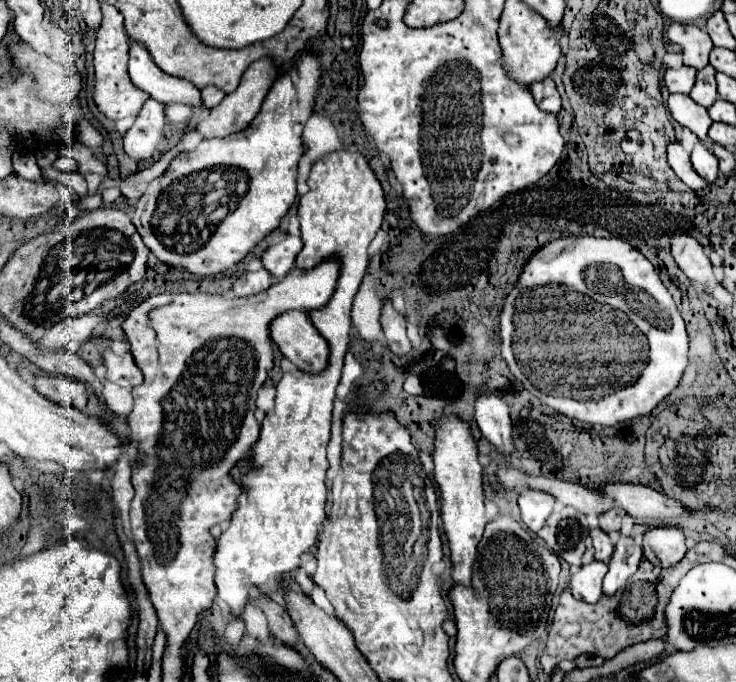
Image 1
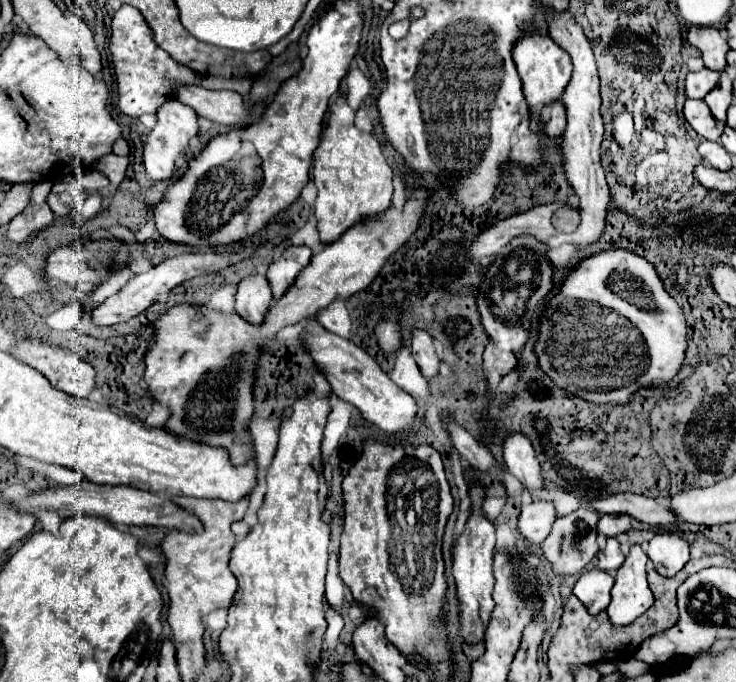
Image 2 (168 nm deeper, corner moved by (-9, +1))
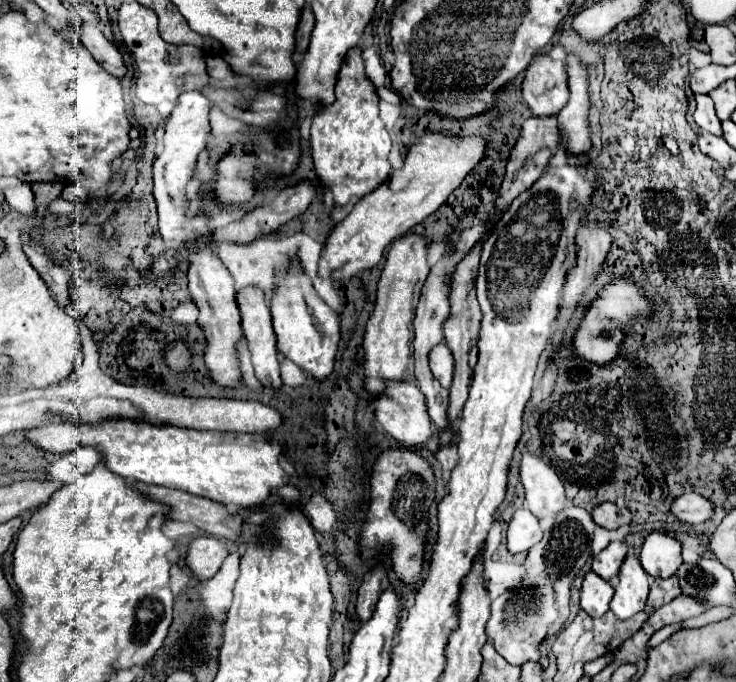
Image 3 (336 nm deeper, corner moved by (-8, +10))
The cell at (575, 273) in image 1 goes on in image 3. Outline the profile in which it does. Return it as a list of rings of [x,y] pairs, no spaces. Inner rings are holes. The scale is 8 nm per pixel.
[[[624,276],[616,278],[614,282],[604,286],[604,292],[600,292],[600,298],[590,306],[588,314],[584,316],[582,328],[578,330],[578,334],[574,338],[576,354],[590,362],[610,364],[620,354],[620,342],[624,338],[622,324],[628,322],[632,316],[646,314],[650,310],[652,310],[652,302],[628,278],[624,278]]]

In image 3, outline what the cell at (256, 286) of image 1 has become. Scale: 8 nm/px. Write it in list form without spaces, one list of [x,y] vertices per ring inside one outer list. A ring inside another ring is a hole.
[[[250,286],[246,290],[240,292],[238,296],[238,306],[242,312],[242,330],[244,330],[244,338],[248,340],[248,350],[252,354],[252,364],[256,370],[256,378],[262,382],[262,386],[268,388],[280,388],[282,380],[280,380],[280,364],[278,364],[278,350],[276,350],[276,336],[274,336],[274,328],[272,328],[272,318],[270,318],[270,308],[264,302],[264,292],[256,286]]]

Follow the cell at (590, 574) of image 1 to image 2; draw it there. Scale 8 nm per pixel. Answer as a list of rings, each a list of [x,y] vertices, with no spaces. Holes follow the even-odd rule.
[[[591,569],[581,573],[573,593],[591,613],[599,613],[609,605],[609,591],[613,583],[615,583],[615,577],[611,573]]]

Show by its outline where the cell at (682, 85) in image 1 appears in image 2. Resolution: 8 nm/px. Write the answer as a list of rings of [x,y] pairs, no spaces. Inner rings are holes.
[[[709,69],[687,73],[687,77],[685,77],[685,95],[689,99],[703,99],[717,85],[717,79],[719,79],[719,73],[709,71]]]

